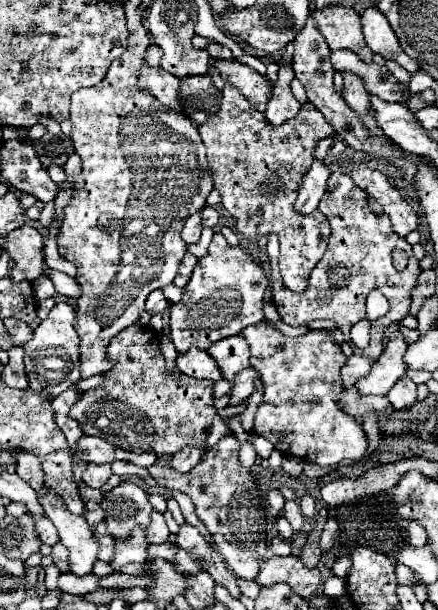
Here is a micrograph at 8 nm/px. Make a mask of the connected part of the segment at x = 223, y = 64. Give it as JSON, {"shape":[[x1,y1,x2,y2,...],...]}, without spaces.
{"shape":[[213,60,211,68,221,74,223,80,227,80,231,86,235,86,255,110,265,112,267,98,273,90,273,84,267,76,261,76,249,66,239,64,237,60]]}

